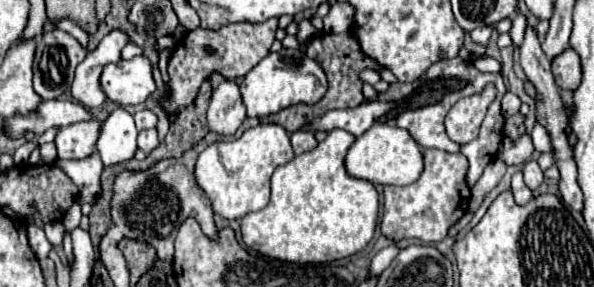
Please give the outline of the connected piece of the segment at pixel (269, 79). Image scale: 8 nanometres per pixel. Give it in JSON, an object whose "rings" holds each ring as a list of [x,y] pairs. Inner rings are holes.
{"rings":[[[283,50],[273,52],[263,58],[243,80],[241,80],[241,96],[247,106],[247,116],[269,116],[293,104],[315,104],[323,98],[327,90],[327,78],[321,66],[307,58],[301,50]]]}

